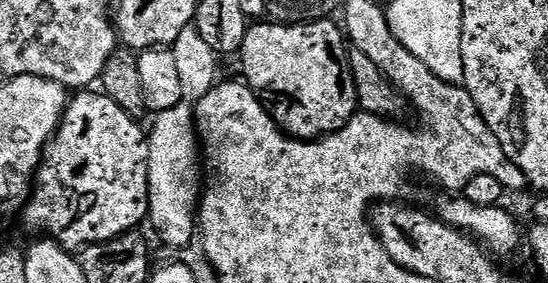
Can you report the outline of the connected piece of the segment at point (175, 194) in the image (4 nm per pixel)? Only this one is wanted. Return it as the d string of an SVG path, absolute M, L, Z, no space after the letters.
M183 100L172 109L158 112L149 129L149 205L148 222L169 247L181 249L197 235L197 204L201 195L203 171L201 145L195 128L194 104Z

